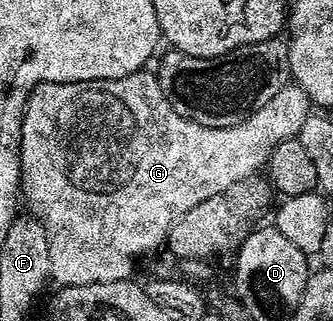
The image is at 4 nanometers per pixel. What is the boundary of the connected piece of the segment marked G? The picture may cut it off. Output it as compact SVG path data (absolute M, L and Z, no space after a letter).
M141 69L132 75L117 79L95 79L94 81L78 81L77 83L40 83L32 90L24 106L22 129L20 130L20 181L22 195L32 208L31 214L44 224L49 241L49 276L51 282L60 287L77 287L78 285L94 285L106 281L127 279L136 267L136 258L139 255L148 255L159 247L165 246L168 230L194 205L202 205L214 193L222 193L234 181L245 179L247 175L255 175L265 166L272 151L287 139L297 138L303 122L310 114L308 94L302 88L289 85L278 89L262 109L250 113L246 121L238 121L238 125L229 127L207 127L198 125L198 121L190 121L182 117L182 113L174 113L174 109L166 101L162 89L158 85L155 74L151 70Z

